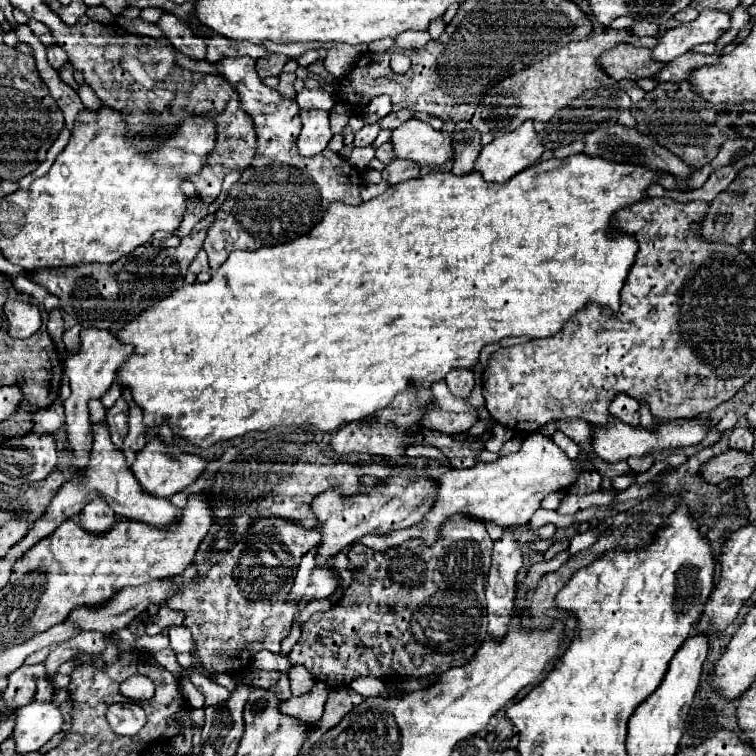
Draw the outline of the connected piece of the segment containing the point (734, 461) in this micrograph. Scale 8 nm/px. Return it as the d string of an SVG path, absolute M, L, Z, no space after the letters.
M727 450L719 456L713 456L699 468L699 476L707 484L719 484L725 478L745 478L753 472L753 458L747 452Z

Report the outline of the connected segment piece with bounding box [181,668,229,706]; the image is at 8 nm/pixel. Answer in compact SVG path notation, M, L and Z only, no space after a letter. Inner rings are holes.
M181 668L183 676L189 676L193 686L205 696L205 704L223 704L223 700L229 698L229 692L225 688L221 688L219 684L215 684L213 680L209 680L207 676L201 676L195 668Z

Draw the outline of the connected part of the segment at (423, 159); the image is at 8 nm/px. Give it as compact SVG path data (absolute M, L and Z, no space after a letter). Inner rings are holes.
M417 118L395 128L391 142L397 158L413 160L421 166L443 166L445 162L453 160L451 134L433 130L427 122Z

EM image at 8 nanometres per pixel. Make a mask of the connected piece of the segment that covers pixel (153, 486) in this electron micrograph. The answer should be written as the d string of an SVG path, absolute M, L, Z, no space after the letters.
M153 438L141 452L137 452L137 458L135 458L131 472L137 478L143 492L159 496L159 498L169 498L175 492L185 490L191 482L195 482L205 466L207 466L207 460L193 456L193 454L175 456L175 454L167 452L167 448L163 446L163 442L159 438Z

